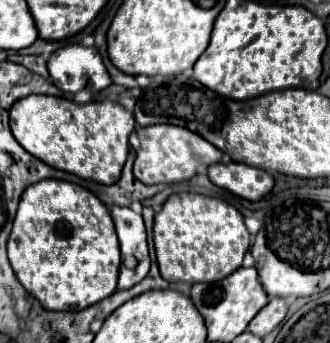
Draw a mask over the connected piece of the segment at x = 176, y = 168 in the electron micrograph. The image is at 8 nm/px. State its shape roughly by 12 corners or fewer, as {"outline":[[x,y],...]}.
{"outline":[[170,124],[138,130],[134,176],[188,180],[222,152]]}

